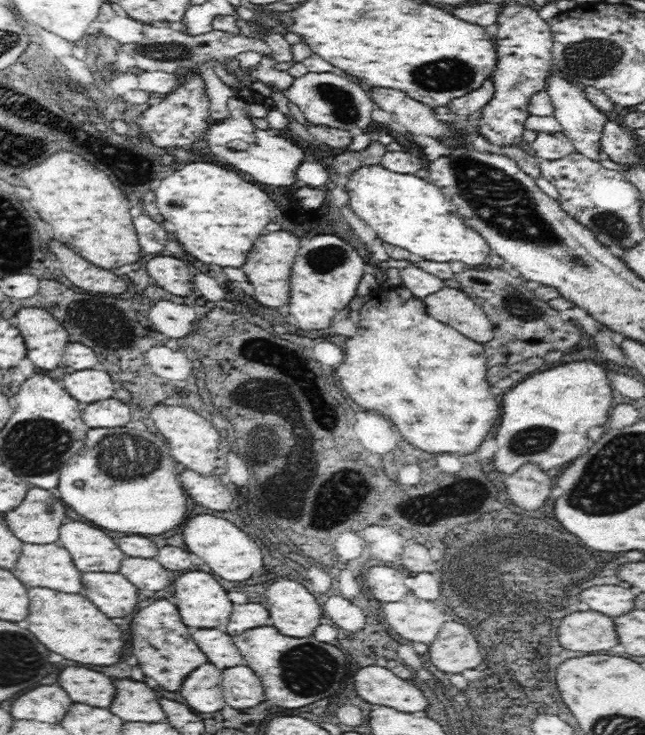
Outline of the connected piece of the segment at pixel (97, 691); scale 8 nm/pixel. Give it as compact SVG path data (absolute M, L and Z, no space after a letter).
M68 666L60 672L58 682L70 694L72 702L94 704L96 708L108 708L116 694L114 684L108 676L88 668Z

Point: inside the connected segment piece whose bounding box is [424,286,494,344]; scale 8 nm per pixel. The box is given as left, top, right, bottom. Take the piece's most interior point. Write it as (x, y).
(450, 306)

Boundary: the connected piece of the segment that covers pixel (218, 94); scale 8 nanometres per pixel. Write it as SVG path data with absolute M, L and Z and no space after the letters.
M198 66L194 74L200 74L206 80L206 90L210 98L210 116L214 118L214 122L230 118L230 112L228 112L228 100L232 96L230 86L224 84L220 76L214 72L214 68L210 66Z

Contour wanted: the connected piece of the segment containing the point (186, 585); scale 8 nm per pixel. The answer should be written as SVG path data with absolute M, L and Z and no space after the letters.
M202 570L202 572L186 572L178 576L174 582L174 596L176 596L176 606L180 610L182 622L192 628L224 628L230 622L234 604L228 600L228 592L212 578L212 572Z

